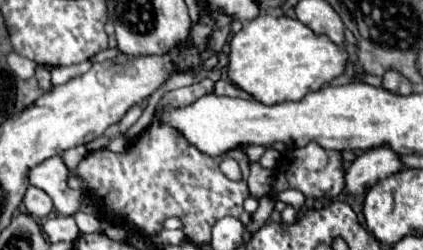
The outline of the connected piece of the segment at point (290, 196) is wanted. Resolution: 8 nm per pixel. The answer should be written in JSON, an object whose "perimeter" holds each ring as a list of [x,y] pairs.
{"perimeter":[[[295,189],[279,191],[279,193],[275,193],[275,197],[277,197],[277,199],[281,199],[281,201],[285,201],[287,205],[293,205],[295,209],[301,209],[301,207],[303,207],[303,203],[305,203],[303,193],[301,193],[301,191],[295,191]]]}

